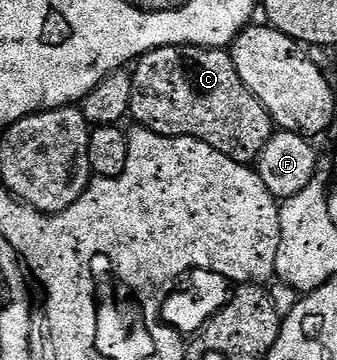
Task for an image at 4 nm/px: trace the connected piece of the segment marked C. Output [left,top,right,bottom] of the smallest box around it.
[130,45,273,166]

